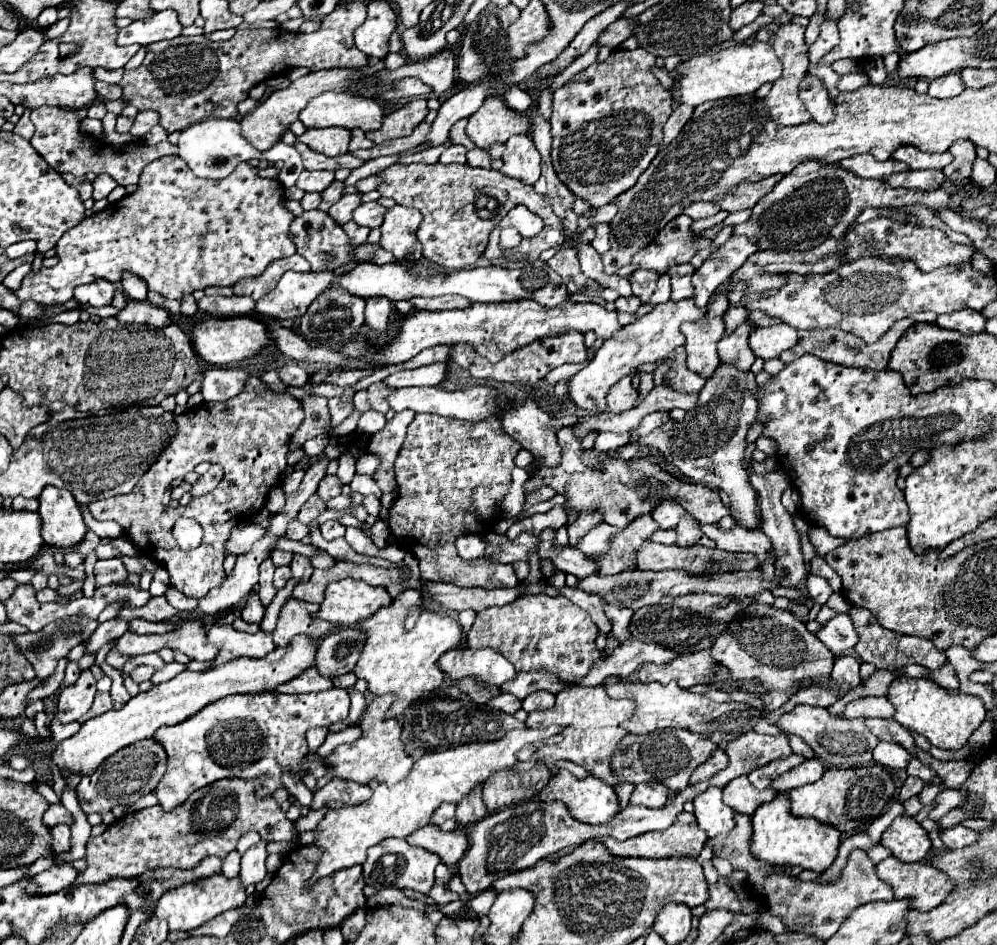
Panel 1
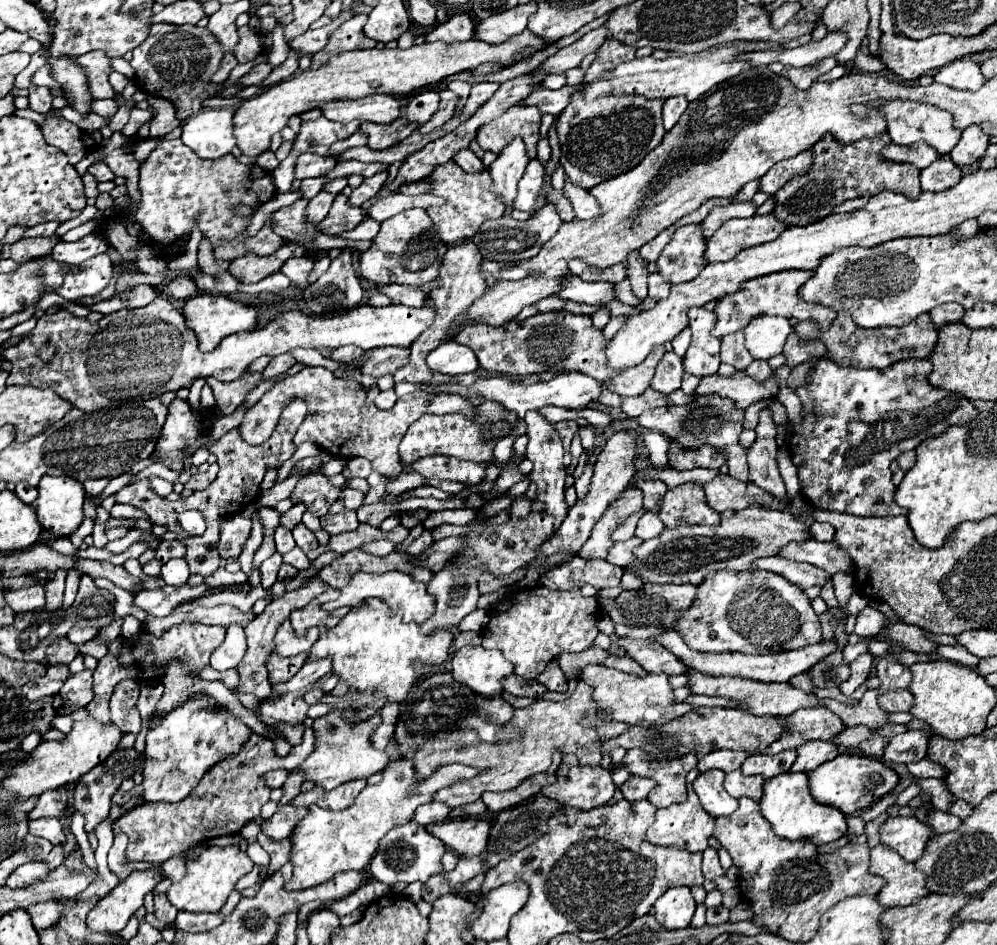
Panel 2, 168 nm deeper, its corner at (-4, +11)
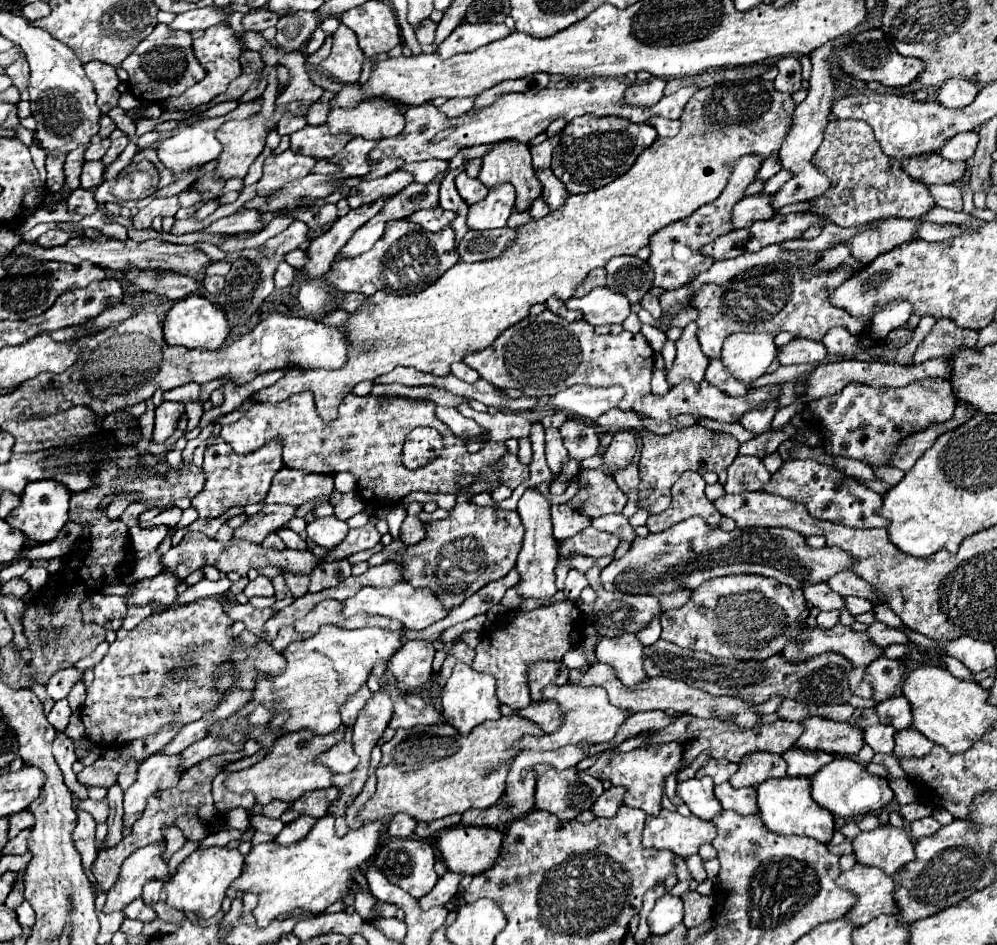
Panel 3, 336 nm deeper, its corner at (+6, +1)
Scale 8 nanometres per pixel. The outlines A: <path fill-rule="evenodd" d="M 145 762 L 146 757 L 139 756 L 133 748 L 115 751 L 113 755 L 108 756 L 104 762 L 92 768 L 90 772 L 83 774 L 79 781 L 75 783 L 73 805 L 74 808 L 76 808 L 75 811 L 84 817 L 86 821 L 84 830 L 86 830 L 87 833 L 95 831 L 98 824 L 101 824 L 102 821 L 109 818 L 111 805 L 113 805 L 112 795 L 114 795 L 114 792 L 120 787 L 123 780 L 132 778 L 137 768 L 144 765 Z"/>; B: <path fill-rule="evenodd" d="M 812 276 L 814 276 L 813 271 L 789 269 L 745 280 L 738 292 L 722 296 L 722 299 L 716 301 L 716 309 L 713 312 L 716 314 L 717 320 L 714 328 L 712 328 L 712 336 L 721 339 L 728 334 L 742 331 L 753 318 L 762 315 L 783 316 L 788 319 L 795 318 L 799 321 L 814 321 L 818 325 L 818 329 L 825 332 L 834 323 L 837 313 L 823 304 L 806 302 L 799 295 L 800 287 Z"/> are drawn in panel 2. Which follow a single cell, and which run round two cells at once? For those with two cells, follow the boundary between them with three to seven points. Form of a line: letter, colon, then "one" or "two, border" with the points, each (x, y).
A: one
B: one

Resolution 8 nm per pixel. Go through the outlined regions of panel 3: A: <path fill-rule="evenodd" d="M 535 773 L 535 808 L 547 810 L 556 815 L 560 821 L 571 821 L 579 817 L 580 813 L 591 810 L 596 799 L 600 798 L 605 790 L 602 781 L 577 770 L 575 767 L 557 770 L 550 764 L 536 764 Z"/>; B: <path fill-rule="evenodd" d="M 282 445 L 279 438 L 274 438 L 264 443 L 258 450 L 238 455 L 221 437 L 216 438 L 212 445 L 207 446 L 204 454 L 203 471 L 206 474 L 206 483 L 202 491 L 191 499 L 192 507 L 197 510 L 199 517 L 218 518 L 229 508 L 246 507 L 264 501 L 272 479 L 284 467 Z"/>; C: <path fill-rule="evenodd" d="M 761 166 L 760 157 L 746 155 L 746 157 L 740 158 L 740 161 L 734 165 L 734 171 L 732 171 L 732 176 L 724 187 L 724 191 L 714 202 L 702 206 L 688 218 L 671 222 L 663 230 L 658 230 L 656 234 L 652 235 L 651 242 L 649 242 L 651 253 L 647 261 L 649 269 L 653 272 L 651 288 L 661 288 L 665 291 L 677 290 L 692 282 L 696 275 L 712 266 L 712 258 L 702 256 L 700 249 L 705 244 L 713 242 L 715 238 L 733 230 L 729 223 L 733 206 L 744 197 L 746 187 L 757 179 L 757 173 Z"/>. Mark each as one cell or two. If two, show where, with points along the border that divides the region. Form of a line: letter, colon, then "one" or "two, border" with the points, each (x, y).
A: one
B: one
C: one

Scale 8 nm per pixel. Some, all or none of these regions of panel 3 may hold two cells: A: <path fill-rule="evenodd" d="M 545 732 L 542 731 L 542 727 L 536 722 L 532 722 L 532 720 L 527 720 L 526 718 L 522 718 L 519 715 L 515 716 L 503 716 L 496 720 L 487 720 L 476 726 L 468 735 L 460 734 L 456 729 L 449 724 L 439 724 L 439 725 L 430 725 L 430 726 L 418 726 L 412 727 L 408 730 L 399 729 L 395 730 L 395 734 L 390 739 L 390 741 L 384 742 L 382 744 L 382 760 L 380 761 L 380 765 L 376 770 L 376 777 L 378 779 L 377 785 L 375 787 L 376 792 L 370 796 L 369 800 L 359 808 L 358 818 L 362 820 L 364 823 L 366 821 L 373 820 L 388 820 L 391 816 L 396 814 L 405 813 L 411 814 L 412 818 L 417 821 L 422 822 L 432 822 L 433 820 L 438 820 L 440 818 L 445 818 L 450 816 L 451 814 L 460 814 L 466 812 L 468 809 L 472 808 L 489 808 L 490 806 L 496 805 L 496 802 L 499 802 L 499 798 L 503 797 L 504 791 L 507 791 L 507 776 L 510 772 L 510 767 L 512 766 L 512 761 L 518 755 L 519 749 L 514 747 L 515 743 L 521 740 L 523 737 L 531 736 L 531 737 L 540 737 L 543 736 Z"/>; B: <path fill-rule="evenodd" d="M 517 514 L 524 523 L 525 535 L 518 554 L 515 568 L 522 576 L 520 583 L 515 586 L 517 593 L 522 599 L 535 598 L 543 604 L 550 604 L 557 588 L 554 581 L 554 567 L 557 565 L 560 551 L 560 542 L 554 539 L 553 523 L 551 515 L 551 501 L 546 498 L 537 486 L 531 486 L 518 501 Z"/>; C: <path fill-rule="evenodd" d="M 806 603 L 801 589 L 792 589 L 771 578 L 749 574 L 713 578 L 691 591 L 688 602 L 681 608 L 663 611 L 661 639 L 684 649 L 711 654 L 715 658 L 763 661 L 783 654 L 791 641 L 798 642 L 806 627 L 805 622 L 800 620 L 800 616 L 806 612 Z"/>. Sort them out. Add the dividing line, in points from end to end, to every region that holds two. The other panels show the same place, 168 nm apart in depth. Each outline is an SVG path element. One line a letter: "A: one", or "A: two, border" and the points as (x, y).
A: one
B: one
C: one

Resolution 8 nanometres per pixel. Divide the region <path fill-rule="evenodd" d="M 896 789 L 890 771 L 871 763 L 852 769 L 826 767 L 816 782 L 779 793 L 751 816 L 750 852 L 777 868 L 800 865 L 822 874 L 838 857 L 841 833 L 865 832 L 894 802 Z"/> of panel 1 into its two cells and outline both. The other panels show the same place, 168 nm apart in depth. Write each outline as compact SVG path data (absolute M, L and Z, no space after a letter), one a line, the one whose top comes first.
M871 763L852 769L826 767L825 773L816 782L789 791L790 809L800 818L811 818L827 823L839 833L865 832L888 806L894 802L896 789L890 771L883 765Z
M789 792L779 793L775 799L758 807L751 816L752 836L750 852L755 859L777 868L800 865L822 874L838 857L841 833L827 823L793 815L790 809Z

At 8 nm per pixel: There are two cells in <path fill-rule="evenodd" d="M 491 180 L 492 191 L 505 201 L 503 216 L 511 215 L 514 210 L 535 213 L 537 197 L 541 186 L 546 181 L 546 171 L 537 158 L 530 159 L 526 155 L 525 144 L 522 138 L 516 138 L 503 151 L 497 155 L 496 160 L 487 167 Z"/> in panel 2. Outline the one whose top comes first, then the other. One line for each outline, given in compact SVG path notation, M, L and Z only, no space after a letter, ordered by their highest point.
M516 138L487 167L493 181L493 193L505 201L503 216L509 216L515 210L513 204L518 193L517 184L522 179L529 162L531 159L526 155L522 138Z
M537 158L531 159L528 167L518 181L518 193L514 201L515 210L535 213L537 197L541 186L546 181L546 171L543 164Z

